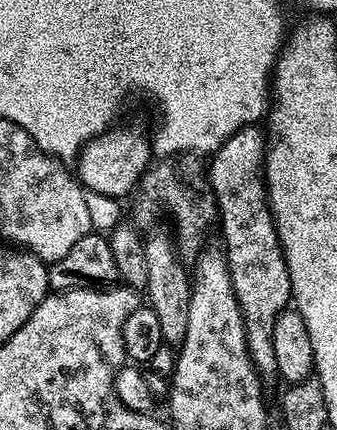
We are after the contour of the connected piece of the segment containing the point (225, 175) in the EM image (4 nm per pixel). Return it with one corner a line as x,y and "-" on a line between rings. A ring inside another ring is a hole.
244,126
228,138
210,157
206,169
211,193
215,196
218,227
223,227
225,249
235,297
247,331
247,349
260,376
274,377
277,357
273,354
273,326
283,309
292,303
291,279
279,245
275,219
267,203
265,157
267,142
259,126

